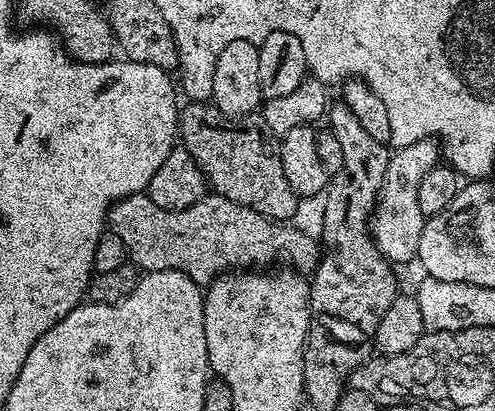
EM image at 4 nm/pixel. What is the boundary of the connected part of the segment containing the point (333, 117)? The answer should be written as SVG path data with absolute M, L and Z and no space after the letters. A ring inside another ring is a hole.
M344 102L328 105L328 120L328 131L338 139L339 146L343 146L344 174L332 177L324 197L325 217L321 220L319 240L325 253L309 280L309 315L316 335L318 332L326 336L337 348L361 348L376 337L387 306L399 295L394 265L378 250L371 235L371 217L385 181L391 152L367 134L367 129Z

